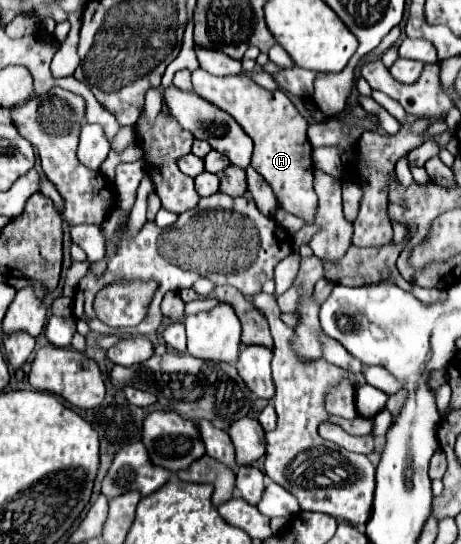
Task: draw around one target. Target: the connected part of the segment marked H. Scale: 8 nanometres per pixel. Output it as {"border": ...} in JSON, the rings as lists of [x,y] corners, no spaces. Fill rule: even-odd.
{"border":[[[202,68],[192,72],[192,86],[200,98],[228,112],[242,126],[242,130],[254,140],[252,168],[258,174],[262,174],[262,178],[270,184],[282,208],[302,218],[306,224],[312,224],[318,208],[318,196],[312,188],[312,162],[310,158],[304,158],[304,146],[308,140],[306,138],[308,122],[296,110],[290,98],[282,90],[270,92],[258,86],[248,78],[248,74],[214,76]]]}

